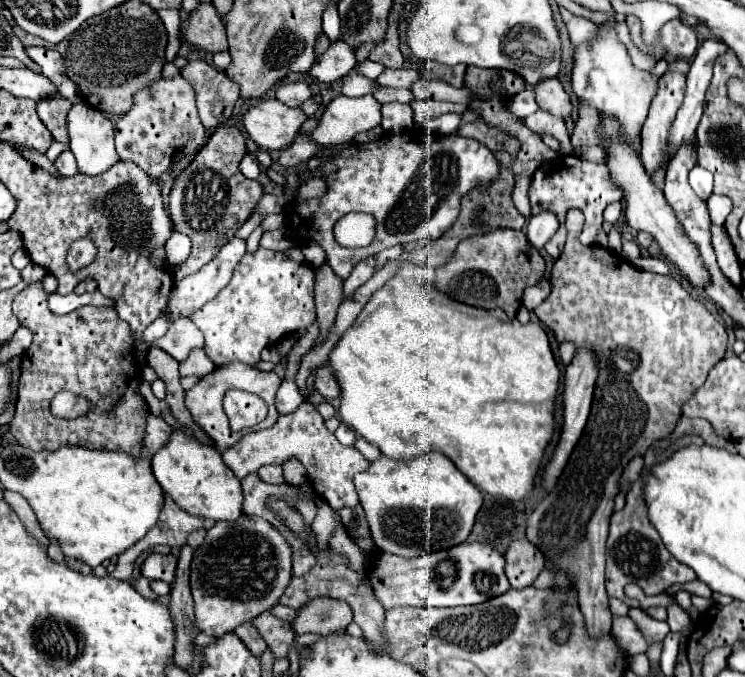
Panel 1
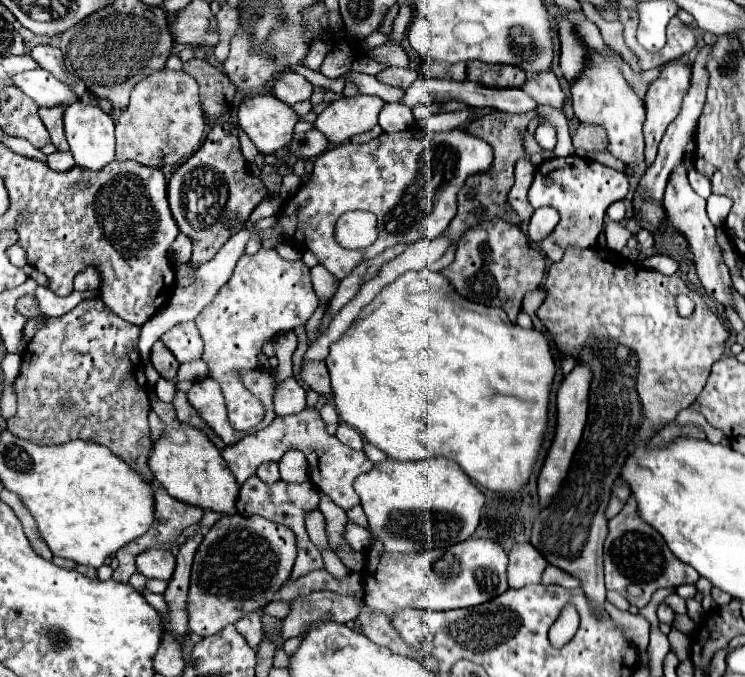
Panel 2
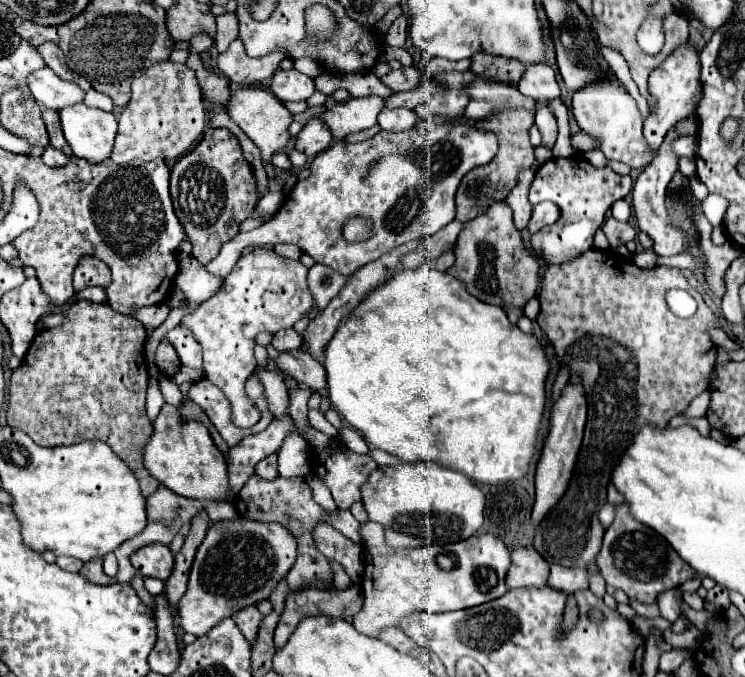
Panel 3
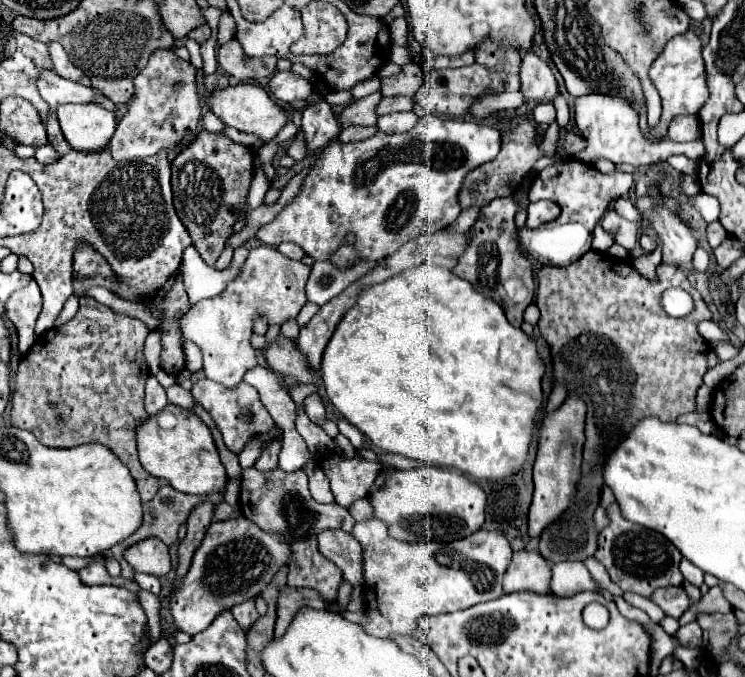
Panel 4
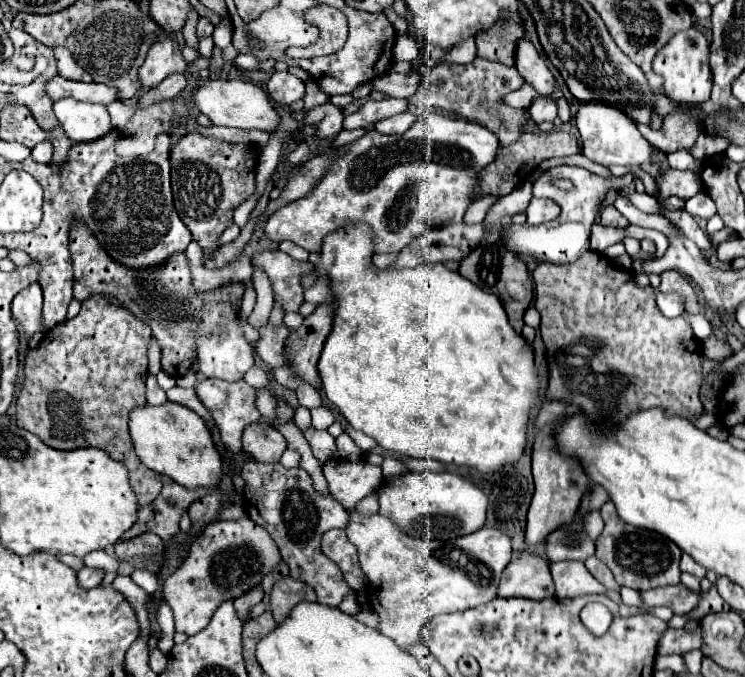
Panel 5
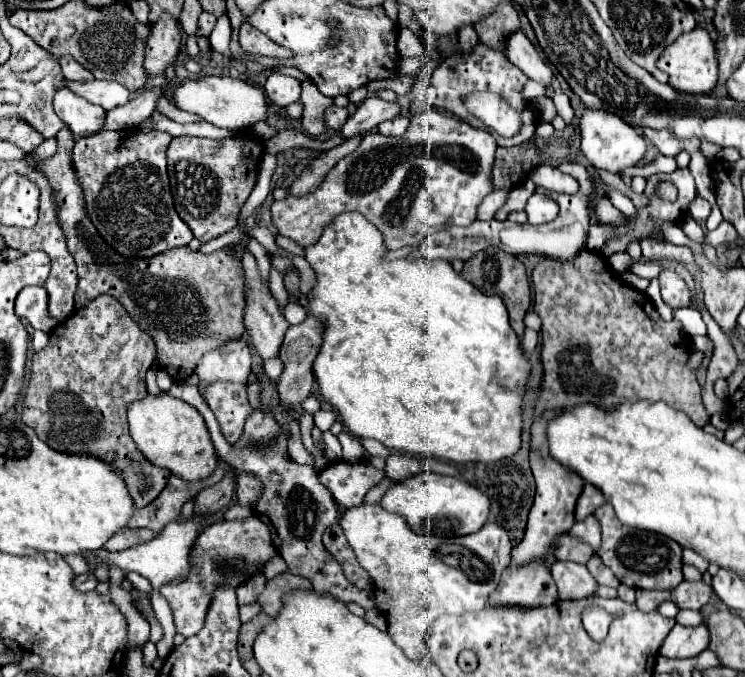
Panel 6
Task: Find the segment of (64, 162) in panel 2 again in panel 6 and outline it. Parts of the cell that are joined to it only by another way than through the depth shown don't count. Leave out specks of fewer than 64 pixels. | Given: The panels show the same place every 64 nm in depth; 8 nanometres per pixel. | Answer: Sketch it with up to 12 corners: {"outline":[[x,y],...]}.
{"outline":[[46,138],[30,156],[46,160],[56,154],[56,140]]}

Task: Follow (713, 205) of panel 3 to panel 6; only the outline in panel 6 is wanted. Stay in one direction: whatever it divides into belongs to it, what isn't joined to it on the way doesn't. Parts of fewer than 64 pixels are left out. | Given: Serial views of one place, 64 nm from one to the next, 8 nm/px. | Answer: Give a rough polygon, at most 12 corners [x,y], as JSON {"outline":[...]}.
{"outline":[[700,196],[688,206],[696,222],[706,220],[712,210],[710,202]]}

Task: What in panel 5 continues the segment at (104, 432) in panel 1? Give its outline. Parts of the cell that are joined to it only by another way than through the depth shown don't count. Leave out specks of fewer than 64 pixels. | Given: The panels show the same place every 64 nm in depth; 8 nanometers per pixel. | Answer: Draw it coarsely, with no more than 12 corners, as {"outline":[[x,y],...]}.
{"outline":[[102,296],[24,360],[16,424],[122,462],[162,490],[128,432],[150,328]]}

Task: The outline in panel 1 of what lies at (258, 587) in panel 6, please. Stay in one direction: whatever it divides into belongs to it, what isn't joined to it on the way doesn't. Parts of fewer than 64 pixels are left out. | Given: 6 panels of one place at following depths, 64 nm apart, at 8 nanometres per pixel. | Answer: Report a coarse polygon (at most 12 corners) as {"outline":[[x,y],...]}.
{"outline":[[252,624],[236,628],[236,636],[254,654],[262,656],[266,644]]}

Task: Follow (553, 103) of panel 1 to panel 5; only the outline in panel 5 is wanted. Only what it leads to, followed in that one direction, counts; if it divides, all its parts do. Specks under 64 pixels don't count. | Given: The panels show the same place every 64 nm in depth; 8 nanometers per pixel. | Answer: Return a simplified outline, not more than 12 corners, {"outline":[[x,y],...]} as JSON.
{"outline":[[526,38],[516,48],[516,70],[536,90],[550,96],[552,72]]}

